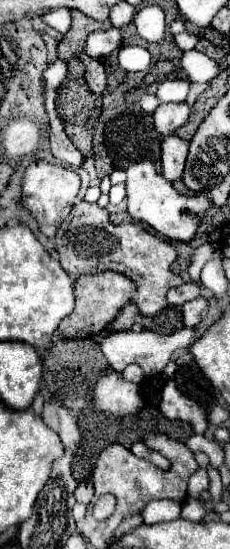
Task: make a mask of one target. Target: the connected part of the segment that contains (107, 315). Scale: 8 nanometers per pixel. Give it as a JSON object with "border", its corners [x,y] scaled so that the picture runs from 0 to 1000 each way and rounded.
{"border":[[[461,492],[435,499],[339,503],[330,517],[322,517],[322,536],[330,536],[330,561],[252,594],[252,605],[287,619],[304,619],[304,616],[400,616],[426,605],[461,601],[470,590],[504,579],[504,572],[574,550],[574,539],[591,536],[591,517],[513,495]]]}

